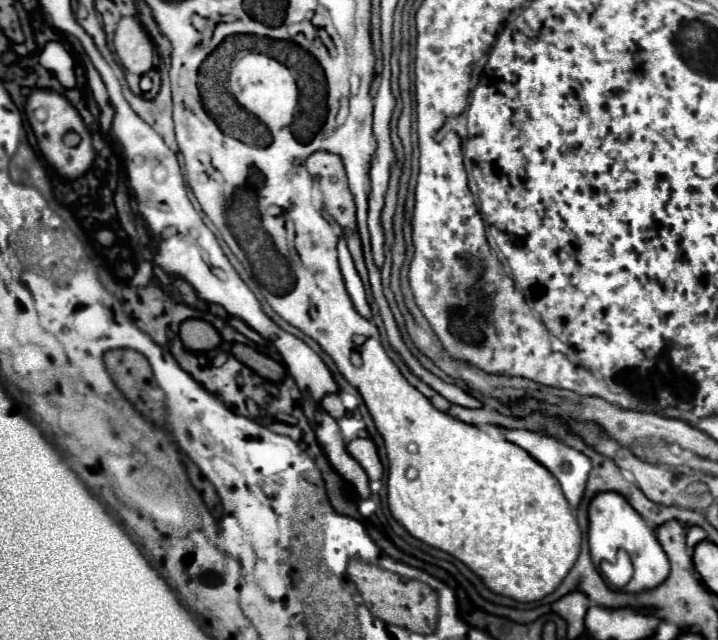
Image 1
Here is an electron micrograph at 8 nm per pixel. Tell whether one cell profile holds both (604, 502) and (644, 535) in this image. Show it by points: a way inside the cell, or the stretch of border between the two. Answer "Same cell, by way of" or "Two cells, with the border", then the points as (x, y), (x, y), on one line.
Same cell, by way of (618, 513)

